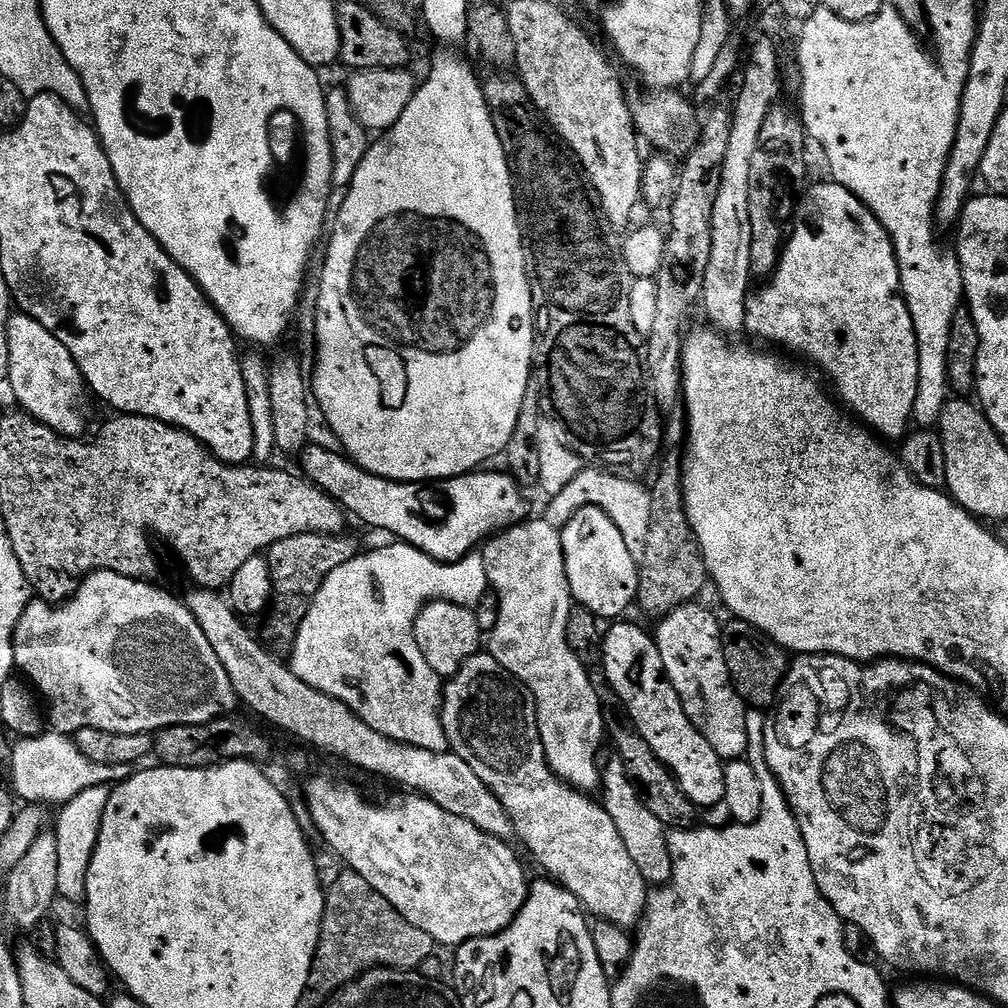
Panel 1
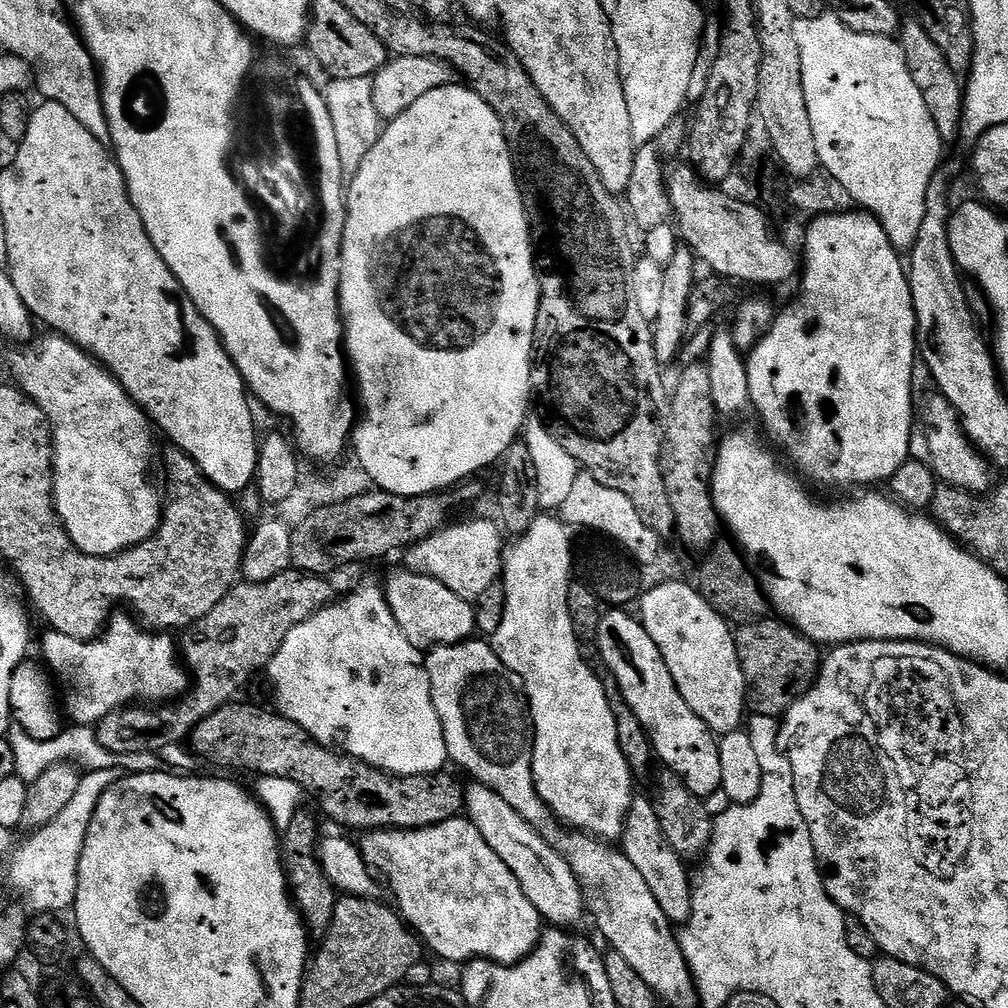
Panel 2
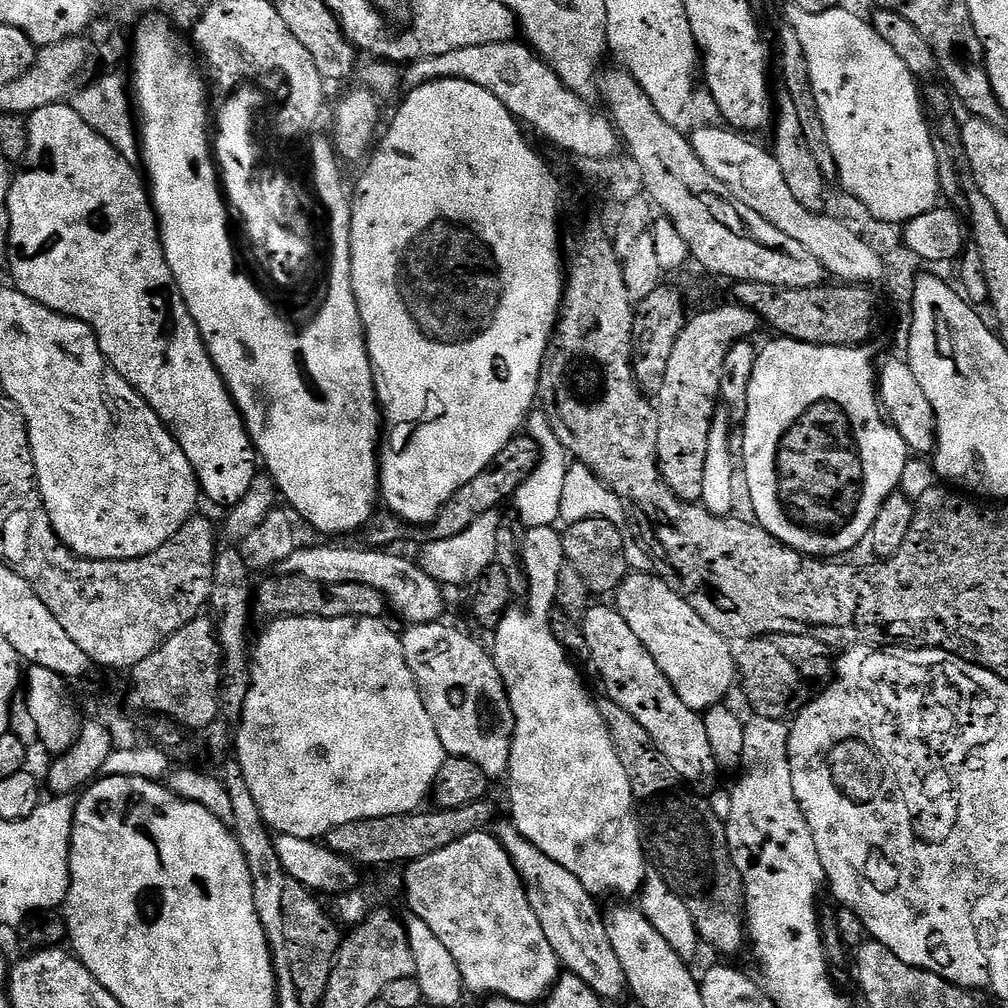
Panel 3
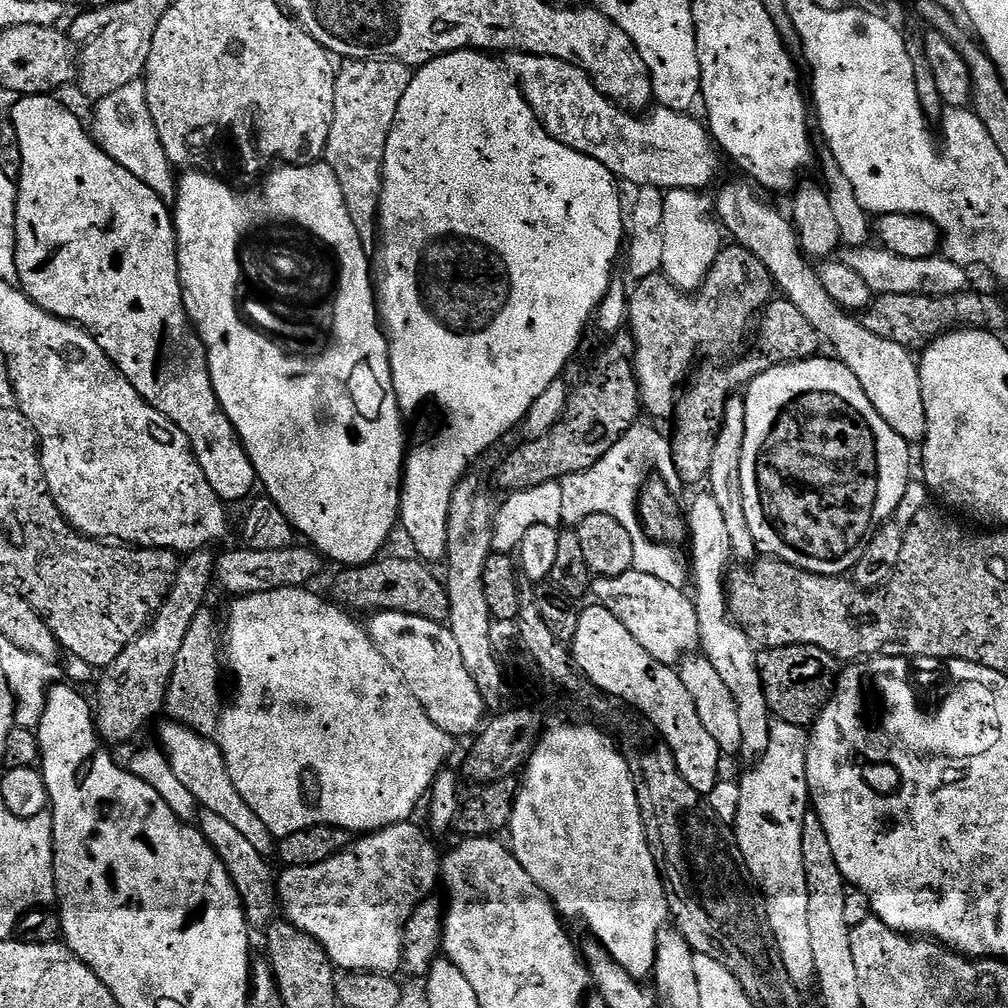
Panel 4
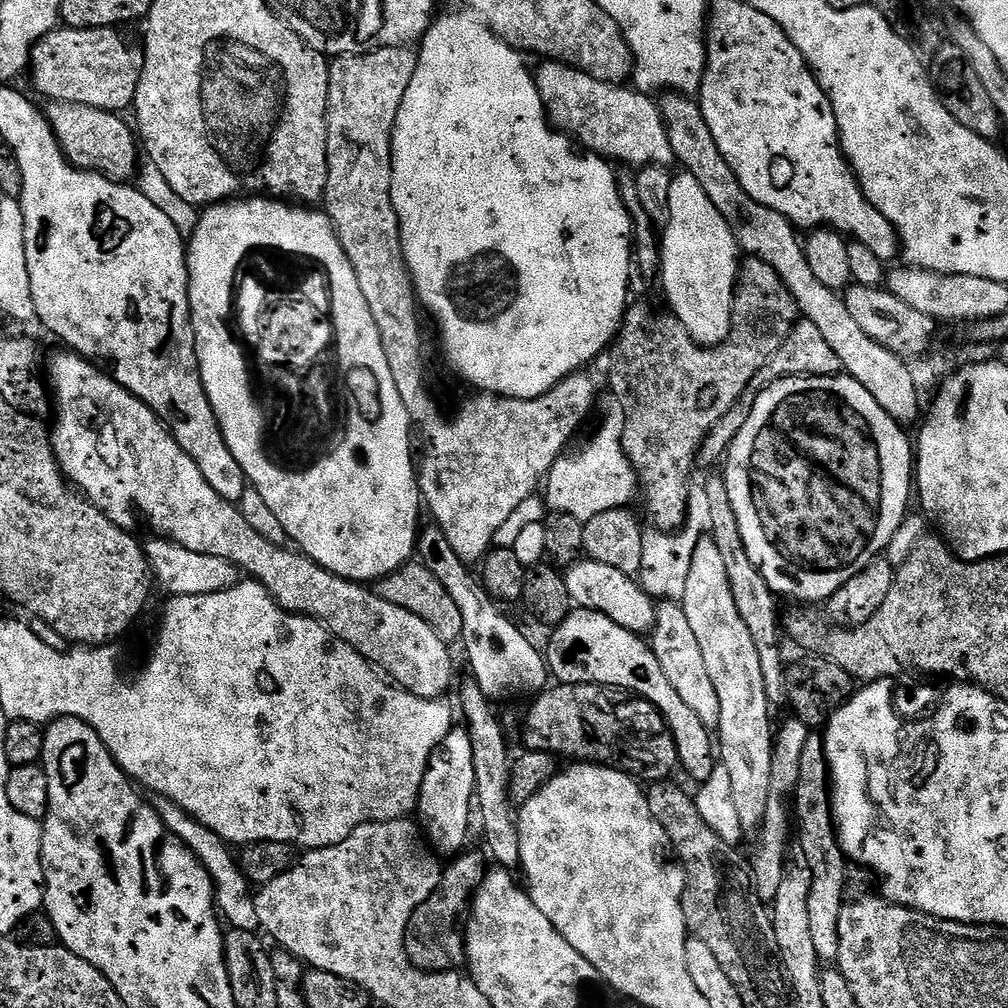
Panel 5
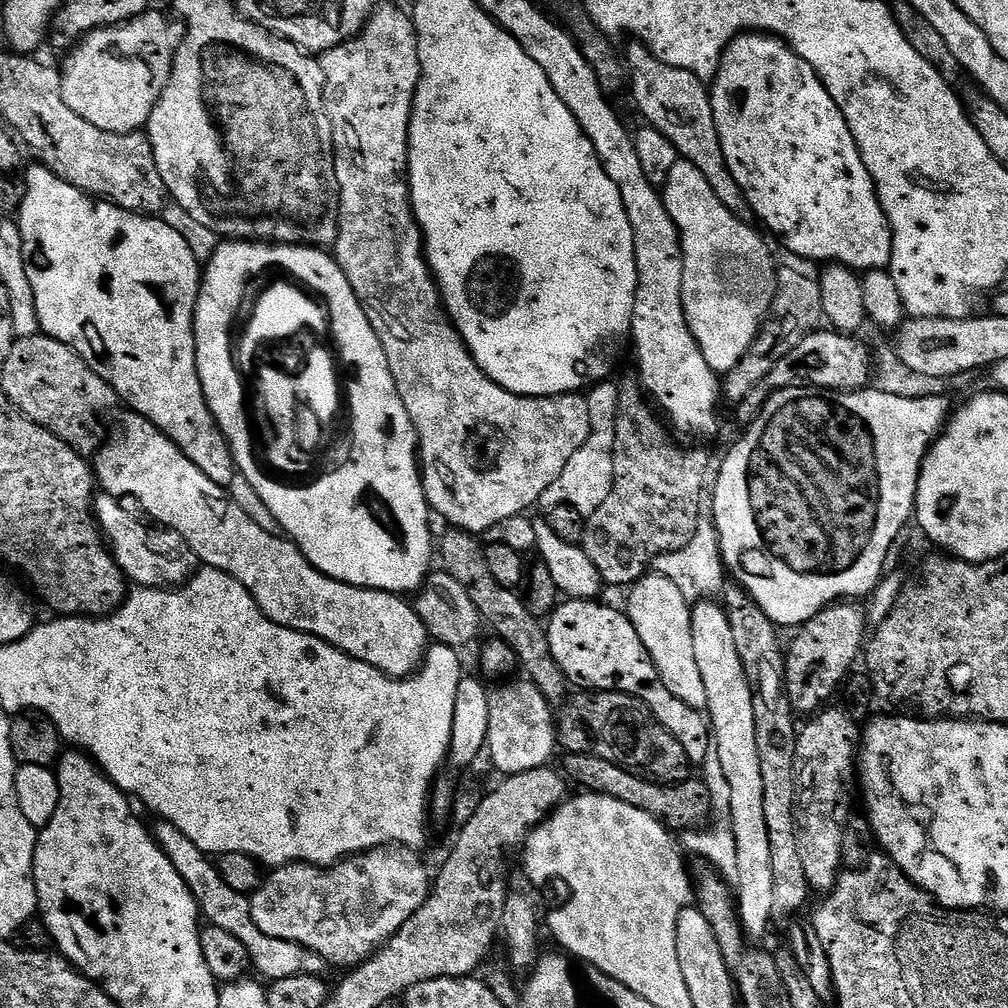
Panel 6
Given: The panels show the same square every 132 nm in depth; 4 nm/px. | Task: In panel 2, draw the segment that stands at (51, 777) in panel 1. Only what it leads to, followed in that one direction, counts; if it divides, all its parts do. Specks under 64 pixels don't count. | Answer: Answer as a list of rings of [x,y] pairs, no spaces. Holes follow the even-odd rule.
[[[18,722],[13,723],[8,729],[6,737],[10,742],[10,746],[14,746],[14,766],[16,767],[16,775],[26,781],[37,780],[42,778],[42,774],[46,774],[46,770],[50,770],[55,764],[73,763],[77,768],[85,773],[101,772],[112,774],[112,771],[119,766],[121,773],[136,775],[138,773],[168,773],[172,770],[171,764],[168,764],[164,758],[157,752],[147,752],[146,754],[110,754],[110,750],[106,750],[102,745],[93,743],[92,748],[67,748],[61,742],[41,742],[30,738],[30,734],[26,734],[26,730]]]

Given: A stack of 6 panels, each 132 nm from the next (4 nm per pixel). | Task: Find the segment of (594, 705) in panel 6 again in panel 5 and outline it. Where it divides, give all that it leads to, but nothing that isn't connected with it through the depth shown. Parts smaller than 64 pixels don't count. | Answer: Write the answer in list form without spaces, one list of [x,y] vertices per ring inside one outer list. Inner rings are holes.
[[[557,683],[545,688],[531,704],[528,725],[524,728],[523,747],[527,751],[551,752],[557,758],[569,756],[567,759],[572,762],[603,764],[606,768],[617,768],[640,782],[664,782],[672,771],[677,771],[680,755],[676,739],[672,737],[663,714],[641,696],[626,692],[623,688],[607,688],[604,684]]]

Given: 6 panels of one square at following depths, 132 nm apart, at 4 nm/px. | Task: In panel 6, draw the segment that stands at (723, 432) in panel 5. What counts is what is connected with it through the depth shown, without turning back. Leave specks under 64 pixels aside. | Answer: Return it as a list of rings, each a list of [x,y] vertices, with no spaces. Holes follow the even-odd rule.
[[[817,330],[812,332],[786,358],[750,390],[744,399],[735,405],[736,420],[741,426],[753,424],[758,414],[766,406],[768,399],[784,388],[814,388],[830,392],[858,392],[869,387],[874,376],[874,356],[862,341],[855,335],[837,332],[835,330]]]

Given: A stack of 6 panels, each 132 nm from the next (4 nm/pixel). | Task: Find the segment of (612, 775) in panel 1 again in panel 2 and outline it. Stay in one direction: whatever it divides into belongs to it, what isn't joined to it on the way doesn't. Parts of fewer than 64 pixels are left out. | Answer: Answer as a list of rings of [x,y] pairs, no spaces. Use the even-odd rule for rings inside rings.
[[[637,795],[632,802],[632,809],[629,810],[624,820],[624,834],[622,837],[622,851],[630,862],[642,873],[642,879],[646,886],[654,894],[658,906],[662,906],[662,914],[672,921],[673,925],[683,926],[688,923],[691,914],[693,877],[688,877],[686,861],[683,856],[673,850],[666,842],[662,834],[662,824],[658,822],[658,816],[651,799]]]

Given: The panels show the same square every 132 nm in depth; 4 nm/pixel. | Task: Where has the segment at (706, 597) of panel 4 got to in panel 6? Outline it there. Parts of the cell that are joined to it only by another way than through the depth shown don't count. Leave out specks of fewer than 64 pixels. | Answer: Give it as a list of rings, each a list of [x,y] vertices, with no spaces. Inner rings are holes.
[[[701,599],[692,608],[692,633],[698,670],[702,670],[702,683],[706,686],[706,715],[712,726],[712,742],[722,761],[726,782],[730,782],[728,820],[738,846],[738,874],[734,888],[738,893],[740,924],[749,937],[755,938],[766,935],[768,923],[774,920],[774,870],[770,863],[770,833],[766,831],[758,733],[754,730],[754,686],[746,676],[742,658],[738,658],[728,613],[715,599]]]

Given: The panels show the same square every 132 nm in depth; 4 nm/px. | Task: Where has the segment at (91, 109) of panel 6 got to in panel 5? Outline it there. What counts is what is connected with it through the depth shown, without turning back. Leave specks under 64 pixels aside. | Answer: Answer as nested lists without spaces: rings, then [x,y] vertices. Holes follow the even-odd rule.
[[[57,27],[55,32],[44,36],[32,51],[30,77],[36,88],[49,101],[61,100],[67,104],[94,106],[107,112],[123,113],[123,108],[131,109],[136,102],[136,91],[140,75],[144,69],[144,53],[135,48],[124,36],[119,36],[116,28],[69,28]]]

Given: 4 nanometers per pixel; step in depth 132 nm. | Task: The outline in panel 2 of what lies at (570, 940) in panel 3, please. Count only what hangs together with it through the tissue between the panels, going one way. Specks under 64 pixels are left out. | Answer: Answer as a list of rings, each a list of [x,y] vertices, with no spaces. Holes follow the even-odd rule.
[[[469,783],[464,790],[464,806],[467,819],[480,831],[482,838],[490,842],[490,850],[510,866],[510,874],[518,878],[518,886],[522,886],[522,894],[530,898],[534,910],[538,910],[541,921],[565,930],[576,930],[586,920],[584,892],[580,888],[574,870],[570,870],[568,860],[558,854],[543,838],[514,810],[510,805],[498,798],[494,790],[484,784]]]

